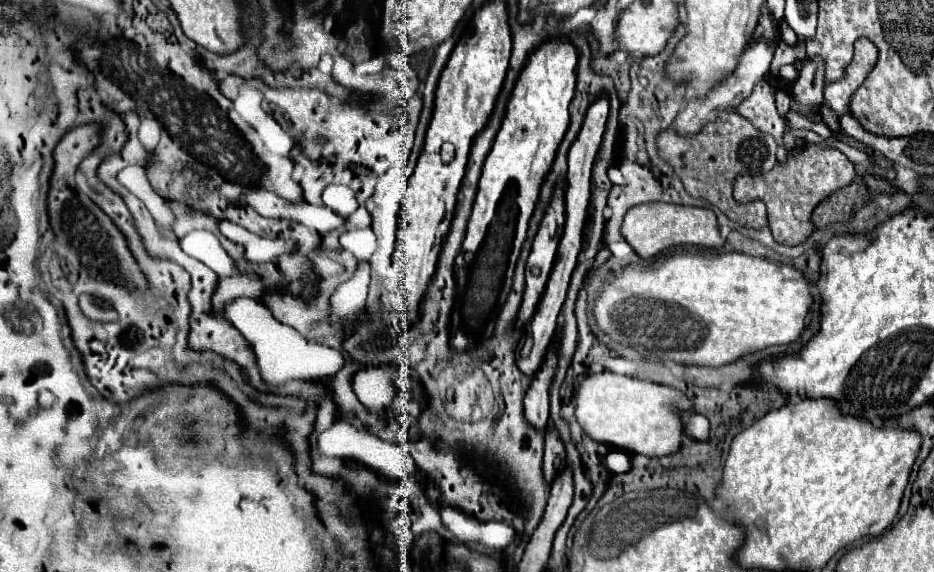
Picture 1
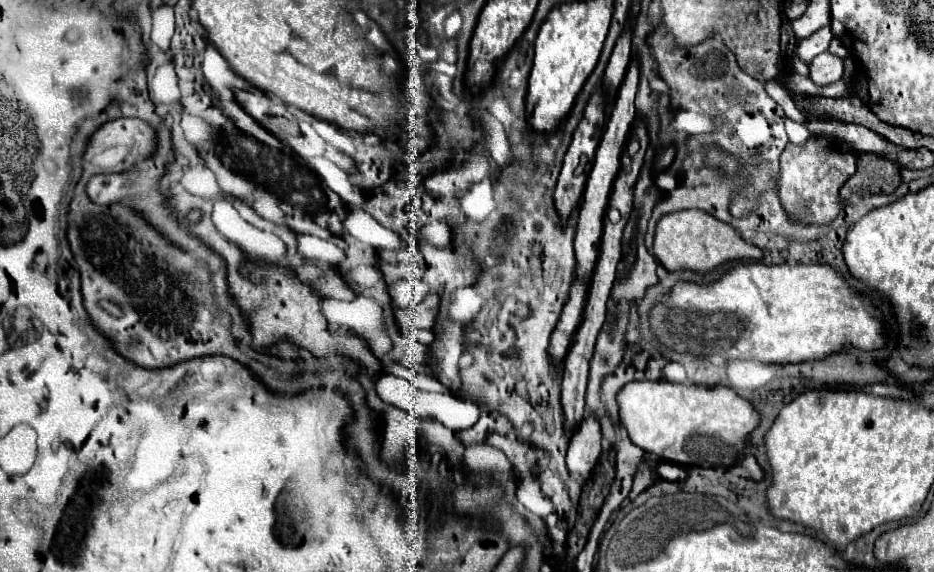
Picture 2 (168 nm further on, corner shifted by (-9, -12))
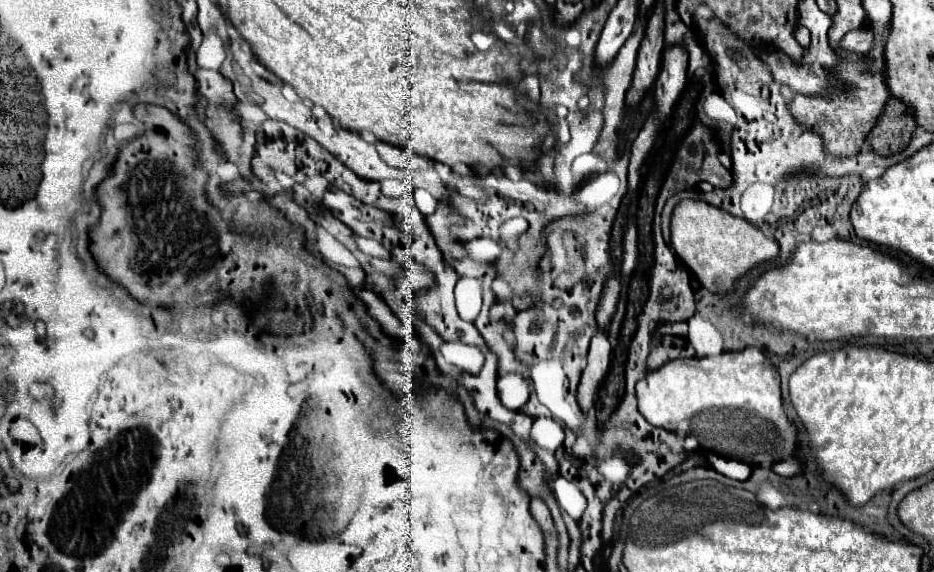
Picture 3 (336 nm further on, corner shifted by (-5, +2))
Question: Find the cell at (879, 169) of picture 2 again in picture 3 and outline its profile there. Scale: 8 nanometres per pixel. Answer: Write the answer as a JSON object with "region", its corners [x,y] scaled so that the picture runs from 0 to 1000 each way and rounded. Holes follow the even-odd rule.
{"region":[[[953,166],[942,208],[929,236],[931,257],[942,271],[951,271],[955,253],[955,267],[961,267],[968,260],[968,253],[972,253],[981,222],[983,215],[979,208],[979,191],[970,187],[961,170]]]}

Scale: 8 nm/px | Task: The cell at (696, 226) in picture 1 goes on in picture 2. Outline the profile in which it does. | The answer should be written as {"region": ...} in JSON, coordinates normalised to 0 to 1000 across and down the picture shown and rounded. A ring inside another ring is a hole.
{"region":[[[737,365],[711,376],[702,390],[698,442],[707,456],[707,463],[715,474],[741,470],[741,474],[760,474],[767,463],[782,453],[814,453],[816,439],[803,425],[797,425],[792,407],[784,400],[779,390],[760,379],[756,369]]]}

